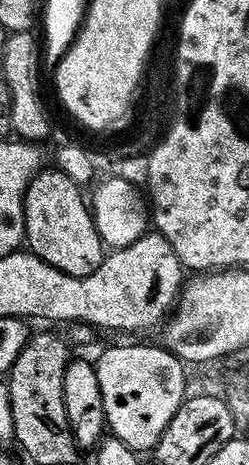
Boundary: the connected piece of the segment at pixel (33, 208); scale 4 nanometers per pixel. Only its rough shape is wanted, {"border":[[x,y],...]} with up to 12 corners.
{"border":[[37,170],[24,193],[24,242],[66,276],[106,253],[82,186]]}

